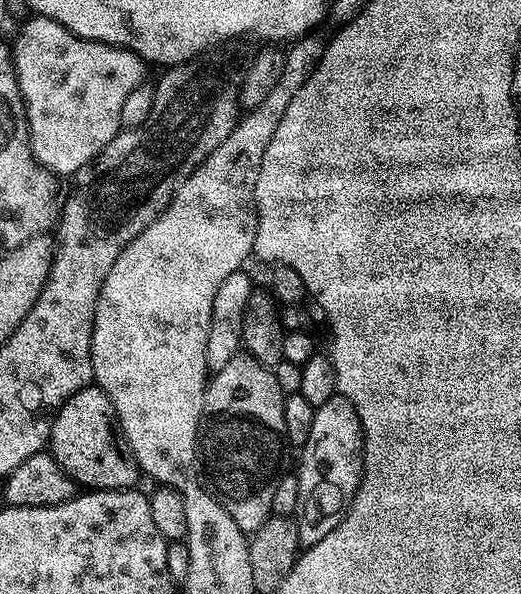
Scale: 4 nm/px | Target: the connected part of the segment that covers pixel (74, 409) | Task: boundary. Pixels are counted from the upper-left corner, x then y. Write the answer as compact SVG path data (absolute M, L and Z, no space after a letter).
M96 384L76 392L76 396L69 398L59 408L50 429L48 450L62 471L74 479L79 487L90 490L128 490L139 485L138 462L131 454L130 447L120 441L112 404Z

